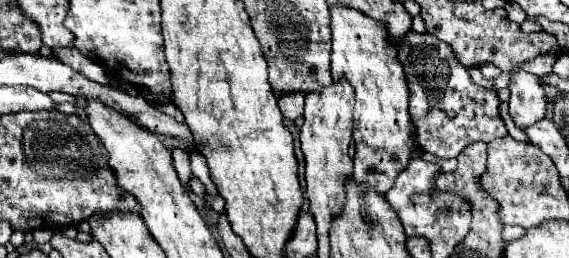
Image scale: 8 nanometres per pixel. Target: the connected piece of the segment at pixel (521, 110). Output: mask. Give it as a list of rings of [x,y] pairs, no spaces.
[[[514,70],[510,72],[508,90],[510,116],[518,128],[526,128],[546,116],[546,96],[538,76],[524,70]]]

